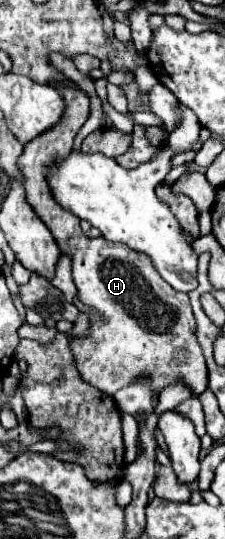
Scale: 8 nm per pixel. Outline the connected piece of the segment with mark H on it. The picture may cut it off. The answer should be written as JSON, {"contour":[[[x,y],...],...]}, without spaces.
{"contour":[[[70,87],[56,89],[66,101],[64,117],[56,127],[38,135],[24,147],[18,165],[26,177],[28,203],[54,233],[62,253],[72,257],[72,275],[80,301],[96,311],[96,317],[90,317],[88,335],[68,339],[76,367],[84,381],[108,395],[148,377],[154,381],[154,393],[158,395],[180,381],[192,391],[192,397],[200,397],[208,389],[208,369],[202,347],[194,337],[194,315],[188,295],[162,281],[146,255],[128,249],[128,245],[106,241],[104,237],[90,239],[82,235],[80,219],[68,209],[62,209],[62,205],[54,201],[50,185],[46,185],[46,165],[58,161],[58,157],[64,157],[72,149],[74,135],[88,119],[90,109],[90,99],[82,91]]]}

